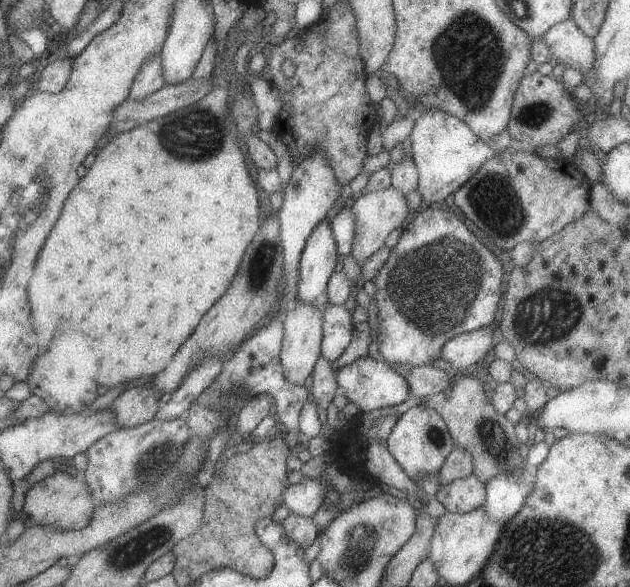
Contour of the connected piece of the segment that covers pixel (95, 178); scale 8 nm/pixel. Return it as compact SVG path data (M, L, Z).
M219 69L213 77L215 89L211 88L197 103L170 112L162 118L155 118L128 132L115 134L109 143L97 155L94 164L88 169L86 176L70 191L65 200L61 215L54 223L49 237L45 240L43 247L36 257L37 263L33 277L29 281L27 293L31 303L31 319L33 329L37 333L37 347L41 355L49 353L55 339L63 335L79 335L87 339L87 345L93 349L99 367L95 373L95 383L106 385L109 388L141 379L151 377L163 371L167 364L173 359L177 350L189 339L195 331L201 318L209 311L209 308L227 291L229 284L233 281L236 271L241 265L245 250L261 225L259 215L259 195L255 189L254 179L249 175L247 163L245 163L244 146L237 135L236 127L231 121L229 96L227 95L227 75Z

